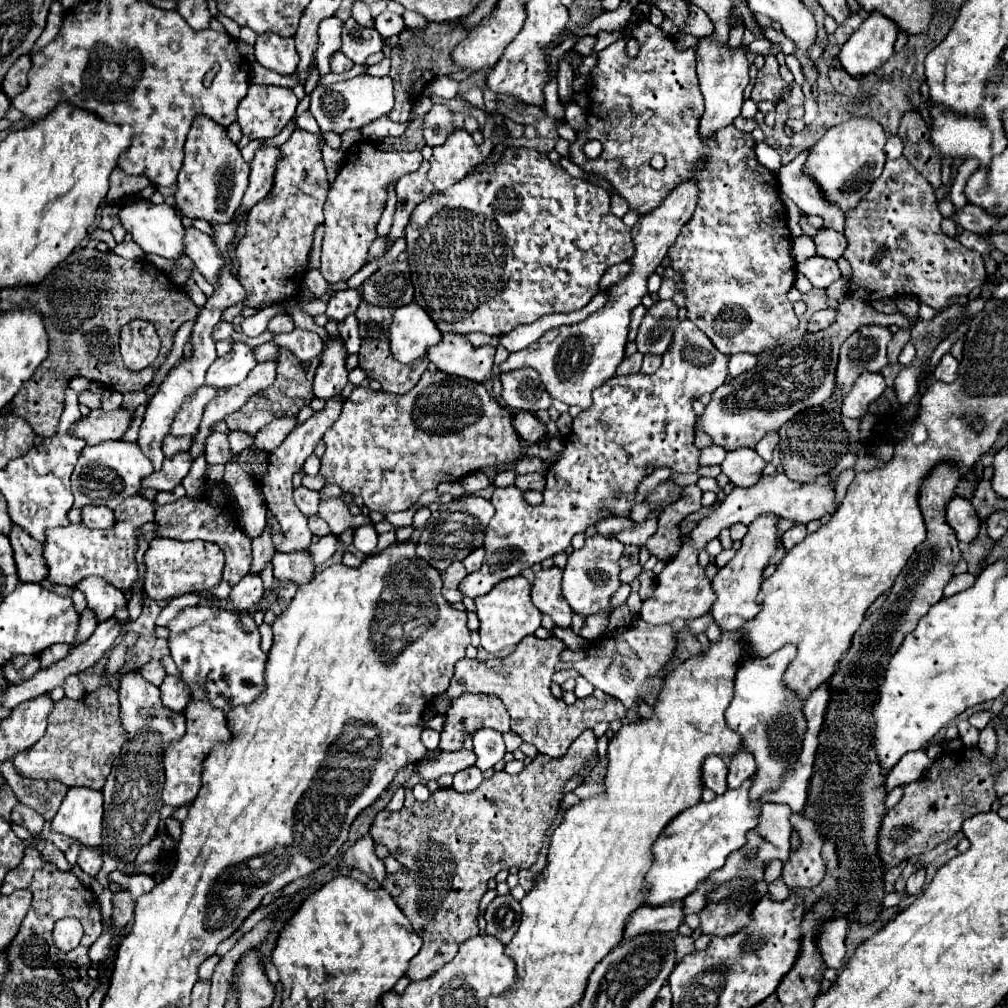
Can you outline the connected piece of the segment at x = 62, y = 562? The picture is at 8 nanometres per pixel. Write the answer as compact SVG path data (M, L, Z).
M137 494L131 496L121 504L121 508L115 508L115 524L107 530L91 530L83 524L69 524L61 528L51 528L45 534L43 544L43 558L47 562L49 574L47 580L51 584L63 584L63 586L75 586L85 576L101 576L109 580L119 590L131 590L137 582L137 538L135 528L143 526L145 522L153 522L155 502Z

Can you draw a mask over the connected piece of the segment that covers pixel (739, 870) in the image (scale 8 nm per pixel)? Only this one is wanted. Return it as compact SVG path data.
M773 802L761 804L759 824L757 824L757 828L749 830L745 848L739 848L737 852L733 852L733 856L729 856L729 860L725 862L723 868L713 872L713 876L709 876L709 880L703 880L703 884L701 884L701 888L697 888L697 892L691 892L689 896L685 896L685 900L683 900L683 914L689 914L689 912L699 914L707 906L705 904L705 888L709 884L725 884L725 880L735 880L737 876L753 878L757 882L757 880L763 880L765 868L767 868L767 864L771 860L781 860L781 862L789 860L789 852L791 852L789 838L791 838L791 832L793 832L793 826L789 824L789 816L791 814L793 814L793 810L787 804L773 804Z

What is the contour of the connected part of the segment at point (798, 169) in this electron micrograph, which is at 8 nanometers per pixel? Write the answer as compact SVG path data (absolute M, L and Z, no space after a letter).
M803 150L793 162L781 166L779 170L781 190L801 208L803 214L821 216L825 222L825 228L843 232L843 226L845 226L843 210L839 206L833 206L833 202L829 202L821 192L821 186L803 174L807 154L809 150Z

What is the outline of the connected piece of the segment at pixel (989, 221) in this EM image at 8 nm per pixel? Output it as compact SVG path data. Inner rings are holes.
M967 204L961 212L953 216L955 222L959 222L965 230L975 232L975 234L991 234L993 224L997 224L1001 218L999 216L989 216L983 208L975 208L973 204Z

